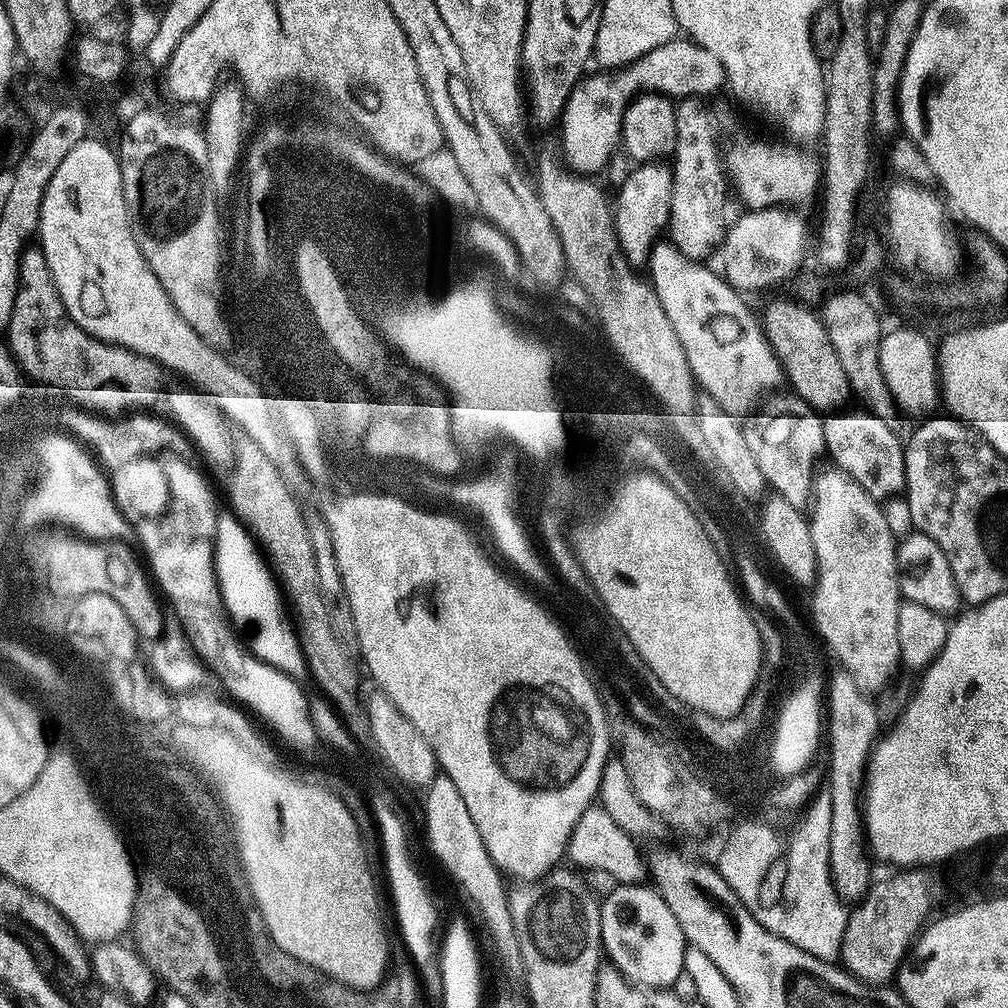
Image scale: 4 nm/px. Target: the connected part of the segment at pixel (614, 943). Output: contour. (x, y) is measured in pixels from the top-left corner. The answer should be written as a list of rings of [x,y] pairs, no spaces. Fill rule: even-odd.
[[[647,883],[617,884],[610,895],[600,900],[600,942],[607,959],[608,956],[612,959],[609,960],[611,967],[617,968],[633,985],[671,989],[680,972],[684,971],[686,941],[682,934],[682,926],[678,926],[678,918],[670,914],[670,906],[666,906],[660,893]]]

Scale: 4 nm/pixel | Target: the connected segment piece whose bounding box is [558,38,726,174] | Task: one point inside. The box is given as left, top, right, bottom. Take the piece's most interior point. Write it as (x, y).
(589, 124)

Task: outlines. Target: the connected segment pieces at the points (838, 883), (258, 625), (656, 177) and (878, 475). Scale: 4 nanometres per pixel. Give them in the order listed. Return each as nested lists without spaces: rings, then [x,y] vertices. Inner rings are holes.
[[[837,671],[837,676],[826,684],[826,784],[832,793],[830,812],[830,874],[834,890],[845,902],[863,900],[873,883],[870,849],[864,831],[862,789],[866,784],[868,758],[878,739],[881,726],[875,714],[875,703],[847,672]]]
[[[222,512],[217,515],[214,525],[213,546],[215,577],[220,585],[224,607],[228,609],[233,625],[243,635],[244,632],[248,635],[247,647],[258,659],[265,660],[278,671],[286,673],[291,680],[304,682],[305,679],[307,681],[310,676],[308,664],[300,649],[297,633],[286,615],[281,589],[269,565],[263,560],[252,534],[233,513]]]
[[[640,162],[620,184],[614,196],[612,223],[615,225],[619,251],[632,266],[647,265],[648,255],[659,234],[668,227],[672,197],[672,169],[664,162]]]
[[[837,410],[831,414],[823,417],[824,433],[826,434],[826,452],[830,457],[832,455],[831,463],[843,470],[850,478],[854,478],[854,482],[858,482],[858,486],[862,486],[862,490],[866,490],[866,494],[870,494],[877,502],[883,502],[891,497],[899,496],[903,493],[904,483],[906,482],[906,466],[904,465],[904,444],[902,440],[896,437],[896,432],[883,420],[880,416],[875,416],[875,411],[860,410],[864,412],[848,412],[849,410]]]

